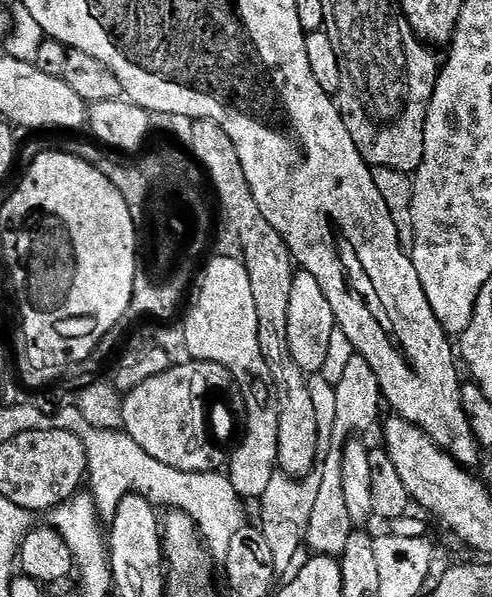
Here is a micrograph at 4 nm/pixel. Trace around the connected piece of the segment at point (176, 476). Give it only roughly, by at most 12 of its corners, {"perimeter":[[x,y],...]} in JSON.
{"perimeter":[[88,424],[89,492],[104,521],[124,498],[179,508],[212,557],[245,527],[227,474],[173,470],[122,430]]}

